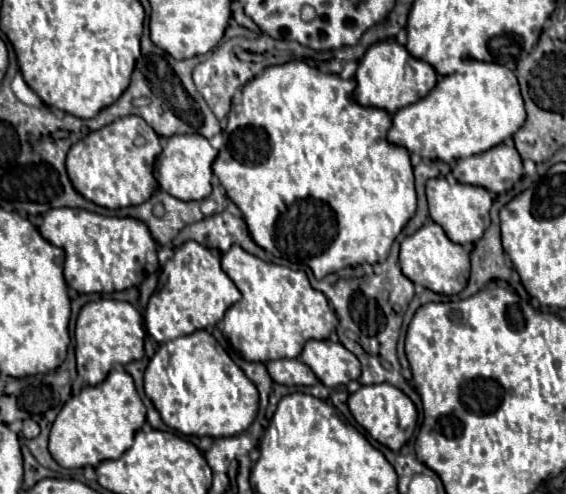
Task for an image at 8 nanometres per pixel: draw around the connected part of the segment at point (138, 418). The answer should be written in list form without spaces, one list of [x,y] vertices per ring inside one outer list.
[[[115,368],[105,382],[85,386],[65,402],[49,434],[49,452],[63,468],[97,466],[103,460],[117,460],[133,444],[133,436],[143,424],[145,406],[135,390],[133,378],[125,370]]]

